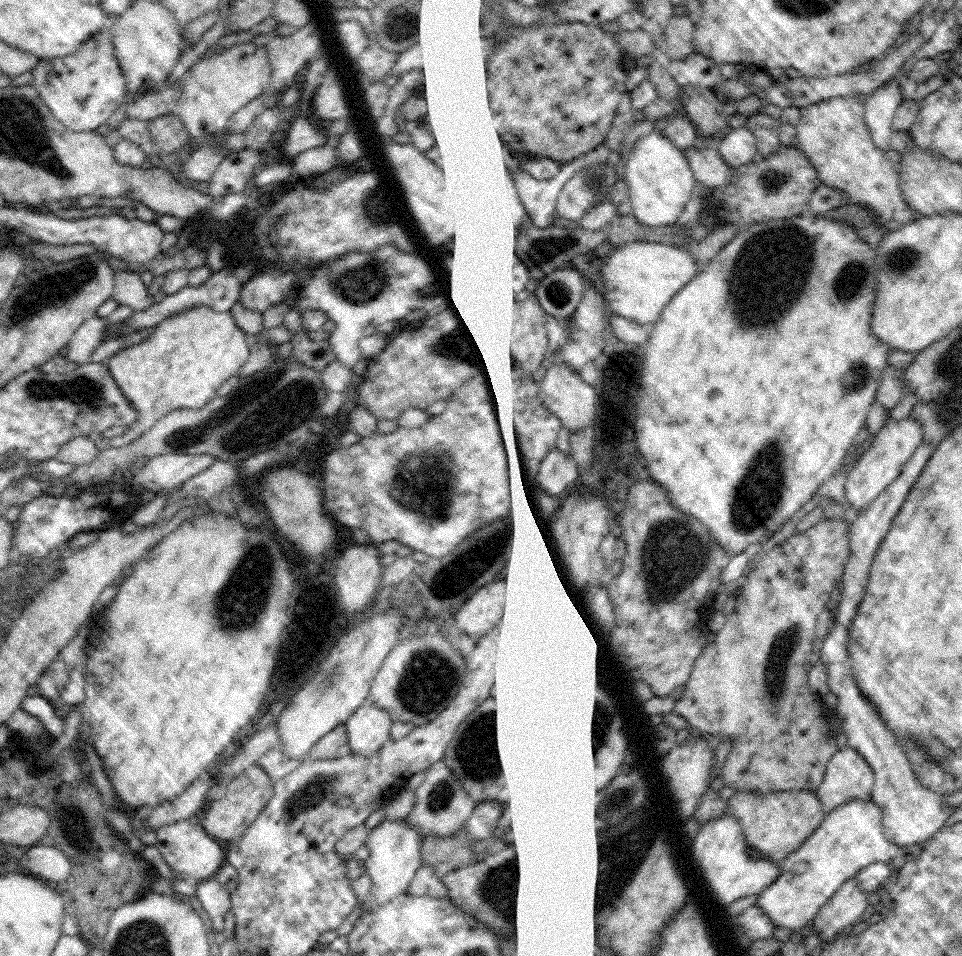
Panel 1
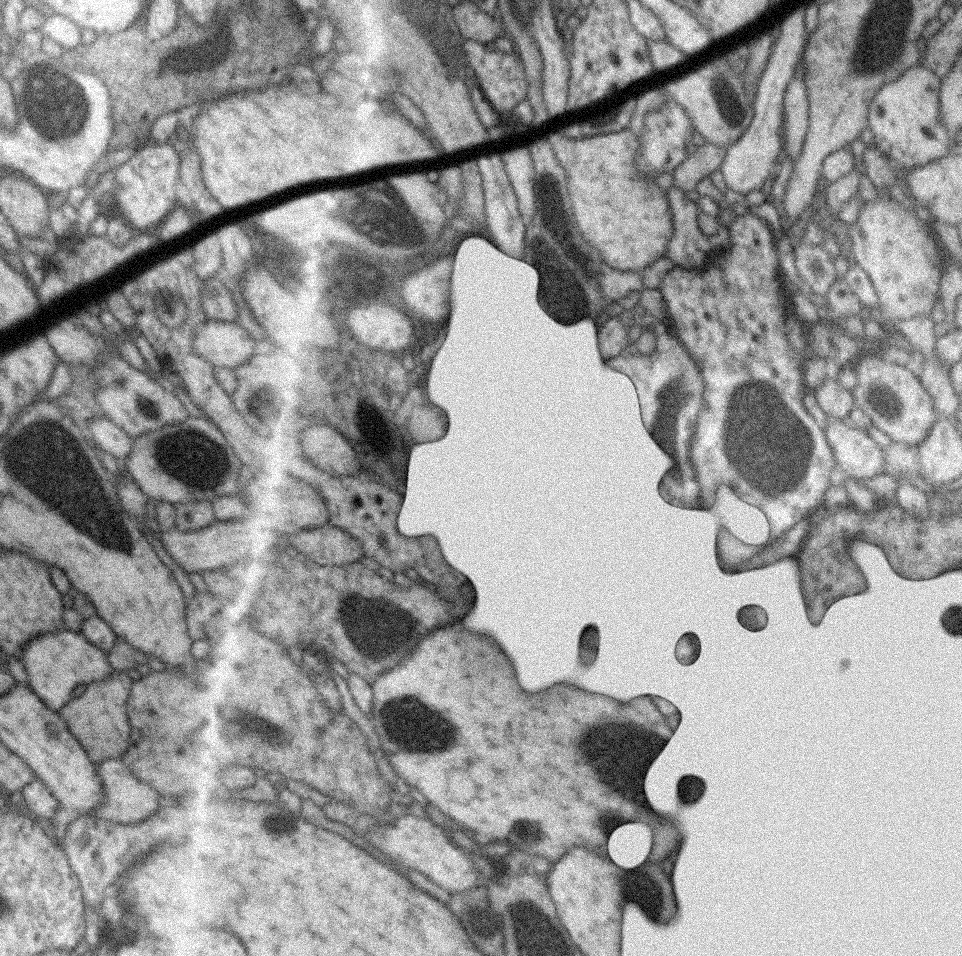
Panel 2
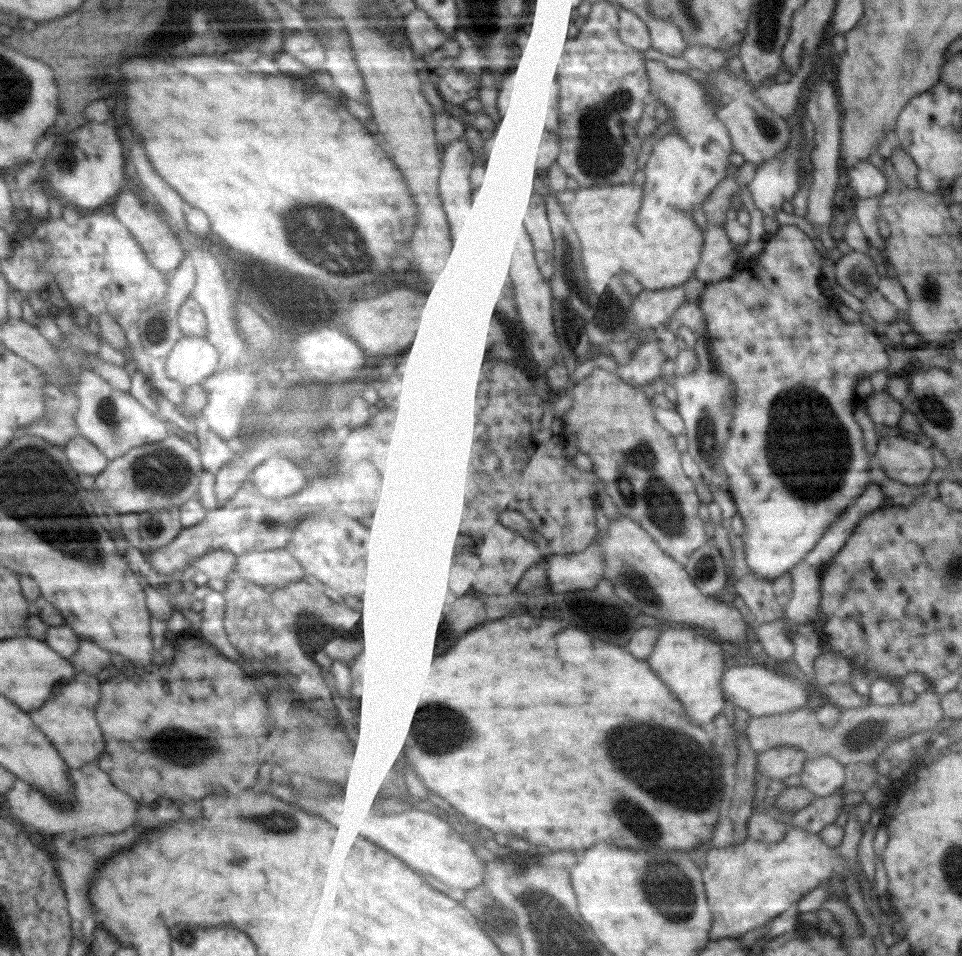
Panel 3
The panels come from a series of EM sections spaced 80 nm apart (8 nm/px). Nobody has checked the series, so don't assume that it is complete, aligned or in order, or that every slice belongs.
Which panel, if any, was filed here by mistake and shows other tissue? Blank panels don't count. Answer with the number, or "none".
none

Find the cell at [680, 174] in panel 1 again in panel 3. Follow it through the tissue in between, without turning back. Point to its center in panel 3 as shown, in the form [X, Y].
[762, 692]

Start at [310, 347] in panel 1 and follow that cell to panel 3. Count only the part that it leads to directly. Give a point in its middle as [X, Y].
[647, 364]

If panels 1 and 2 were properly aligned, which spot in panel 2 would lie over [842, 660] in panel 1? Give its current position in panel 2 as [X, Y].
[255, 802]

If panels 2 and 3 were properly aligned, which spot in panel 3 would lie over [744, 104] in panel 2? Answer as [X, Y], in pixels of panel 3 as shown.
[775, 122]

